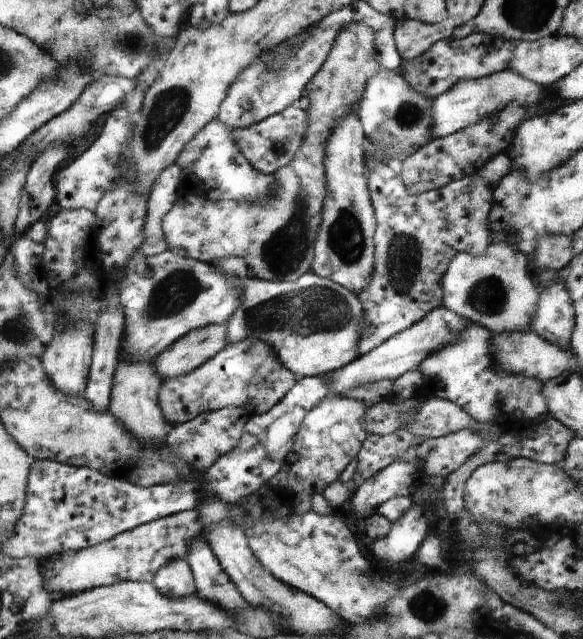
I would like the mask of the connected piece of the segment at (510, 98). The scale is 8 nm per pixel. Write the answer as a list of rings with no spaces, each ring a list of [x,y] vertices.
[[[509,69],[478,79],[461,81],[451,90],[440,94],[431,100],[431,118],[434,124],[436,137],[452,135],[469,125],[479,124],[487,117],[500,113],[508,104],[517,101],[520,105],[530,102],[540,102],[544,98],[544,92],[550,94],[552,89],[543,88],[540,84],[531,82],[530,79],[521,78]]]

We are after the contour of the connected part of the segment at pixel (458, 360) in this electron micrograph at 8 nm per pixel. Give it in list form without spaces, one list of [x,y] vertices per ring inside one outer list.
[[[472,324],[463,336],[423,361],[418,370],[424,377],[423,385],[427,388],[427,395],[456,404],[479,423],[492,422],[501,425],[500,422],[504,422],[506,418],[522,420],[540,414],[546,415],[547,398],[540,392],[544,383],[504,372],[496,362],[496,347],[492,338],[492,332],[486,327]]]

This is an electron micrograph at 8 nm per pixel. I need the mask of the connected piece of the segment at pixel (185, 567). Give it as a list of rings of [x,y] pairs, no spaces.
[[[180,558],[169,561],[160,568],[153,584],[168,597],[184,597],[197,592],[191,568],[185,559]]]

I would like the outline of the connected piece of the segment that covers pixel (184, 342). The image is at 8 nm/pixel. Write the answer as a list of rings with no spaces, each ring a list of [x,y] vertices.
[[[226,323],[193,329],[156,357],[153,366],[162,380],[180,377],[192,373],[207,361],[211,361],[228,342],[230,339]]]

